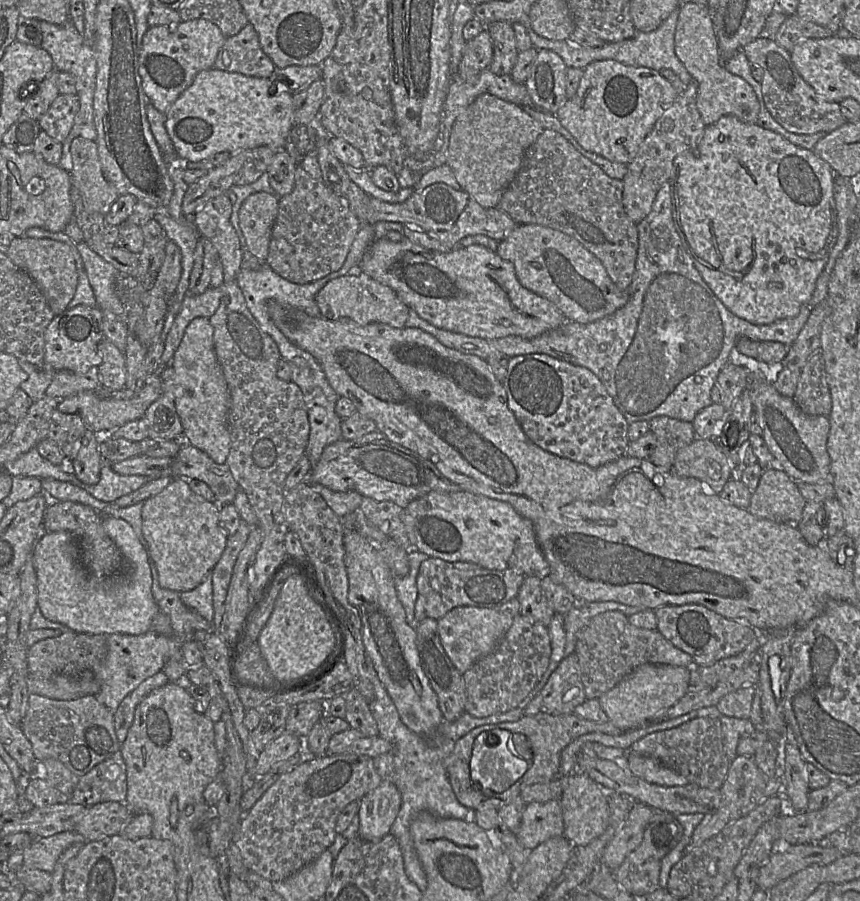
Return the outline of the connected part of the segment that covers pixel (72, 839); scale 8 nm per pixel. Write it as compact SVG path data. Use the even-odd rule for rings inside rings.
M71 830L49 837L35 838L23 852L23 865L52 873L59 856L71 845L87 841L84 836Z

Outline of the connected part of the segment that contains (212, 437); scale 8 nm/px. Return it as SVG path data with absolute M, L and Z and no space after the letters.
M199 317L199 318L195 318L190 322L190 324L188 325L185 331L182 342L174 354L172 361L168 366L166 366L166 368L163 371L160 370L160 374L161 374L162 383L163 383L164 396L172 396L174 399L177 413L183 425L183 430L184 430L183 436L185 436L186 443L189 443L195 448L208 454L213 459L213 461L215 461L217 464L226 464L230 453L230 449L231 449L231 436L230 436L229 427L228 427L228 416L231 409L231 398L230 398L230 392L228 389L228 385L227 385L223 370L216 356L215 347L214 347L214 329L210 323L209 318Z

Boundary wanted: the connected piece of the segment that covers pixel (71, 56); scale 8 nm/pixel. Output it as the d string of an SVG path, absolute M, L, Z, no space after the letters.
M70 18L61 25L40 21L40 28L43 35L41 47L51 55L54 67L59 72L67 72L75 78L77 95L80 99L80 109L75 117L74 125L68 137L63 141L62 157L58 165L70 173L73 168L73 158L70 146L74 138L84 137L92 141L97 141L98 137L94 120L94 94L96 89L97 61L94 49L85 41L84 37L79 34Z

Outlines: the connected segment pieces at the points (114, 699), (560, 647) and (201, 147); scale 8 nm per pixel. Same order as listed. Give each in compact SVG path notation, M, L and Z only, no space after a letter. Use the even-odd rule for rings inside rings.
M152 578L151 591L160 609L159 615L153 621L152 631L140 635L105 634L108 648L106 659L86 670L91 671L100 684L96 699L114 714L122 700L144 680L162 671L167 661L184 661L181 646L185 641L193 639L194 631L215 632L213 621L208 622L183 604L180 599L181 592L162 588L158 578Z
M555 613L548 629L552 648L550 663L541 680L528 695L528 697L523 701L523 705L525 706L542 691L550 676L558 668L559 664L565 657L564 650L566 643L566 633L564 629L564 615Z
M215 68L199 72L166 113L165 126L178 156L198 162L211 155L268 146L283 150L294 127L292 94L270 91L269 78L246 76Z

